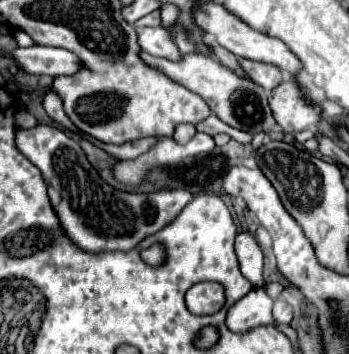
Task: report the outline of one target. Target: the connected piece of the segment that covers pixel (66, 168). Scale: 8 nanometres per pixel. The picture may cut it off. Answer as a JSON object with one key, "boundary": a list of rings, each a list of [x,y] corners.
{"boundary":[[[38,124],[36,128],[30,128],[30,130],[18,130],[16,132],[16,146],[26,158],[32,160],[34,166],[40,168],[40,172],[46,180],[46,186],[48,186],[48,198],[50,198],[52,208],[62,224],[62,230],[84,252],[92,252],[92,254],[130,252],[146,236],[166,228],[184,210],[184,206],[194,198],[188,190],[162,190],[162,192],[152,192],[152,194],[128,194],[128,192],[112,190],[90,166],[82,148],[70,136],[66,136],[66,132],[62,132],[60,128],[54,128],[54,126]]]}

